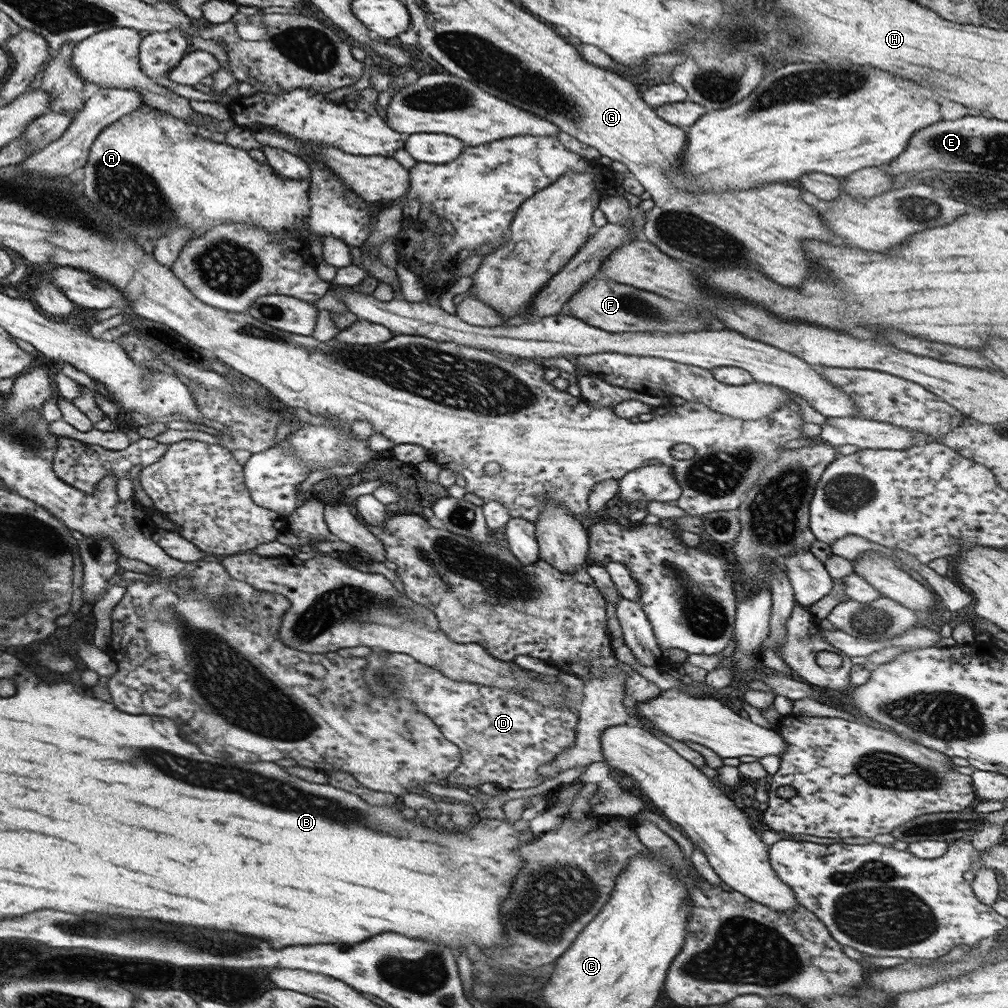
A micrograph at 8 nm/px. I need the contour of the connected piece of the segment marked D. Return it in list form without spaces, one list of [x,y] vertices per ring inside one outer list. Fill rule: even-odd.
[[[372,650],[364,658],[367,665],[361,678],[371,696],[409,700],[460,750],[460,764],[447,775],[449,784],[477,788],[491,782],[499,789],[511,790],[536,786],[543,782],[537,767],[551,763],[559,751],[573,744],[578,716],[561,704],[543,706],[521,692],[451,680],[403,653],[383,653],[381,657]]]

